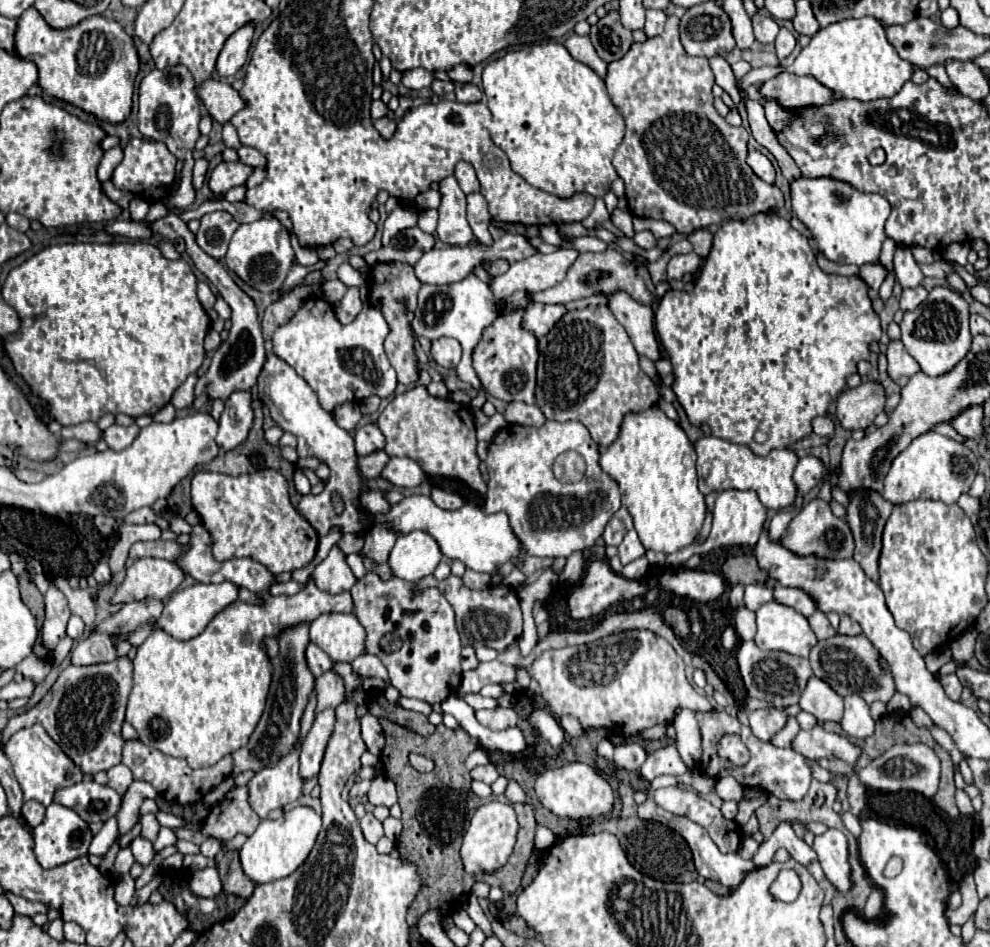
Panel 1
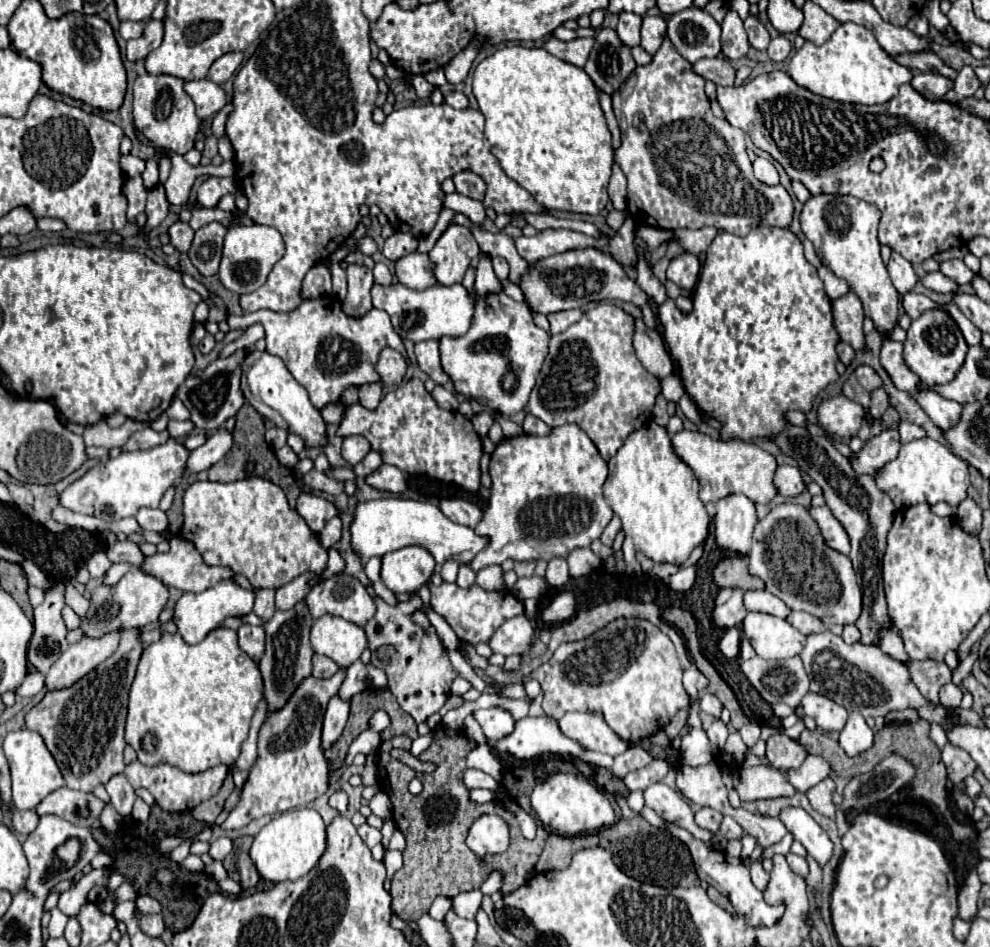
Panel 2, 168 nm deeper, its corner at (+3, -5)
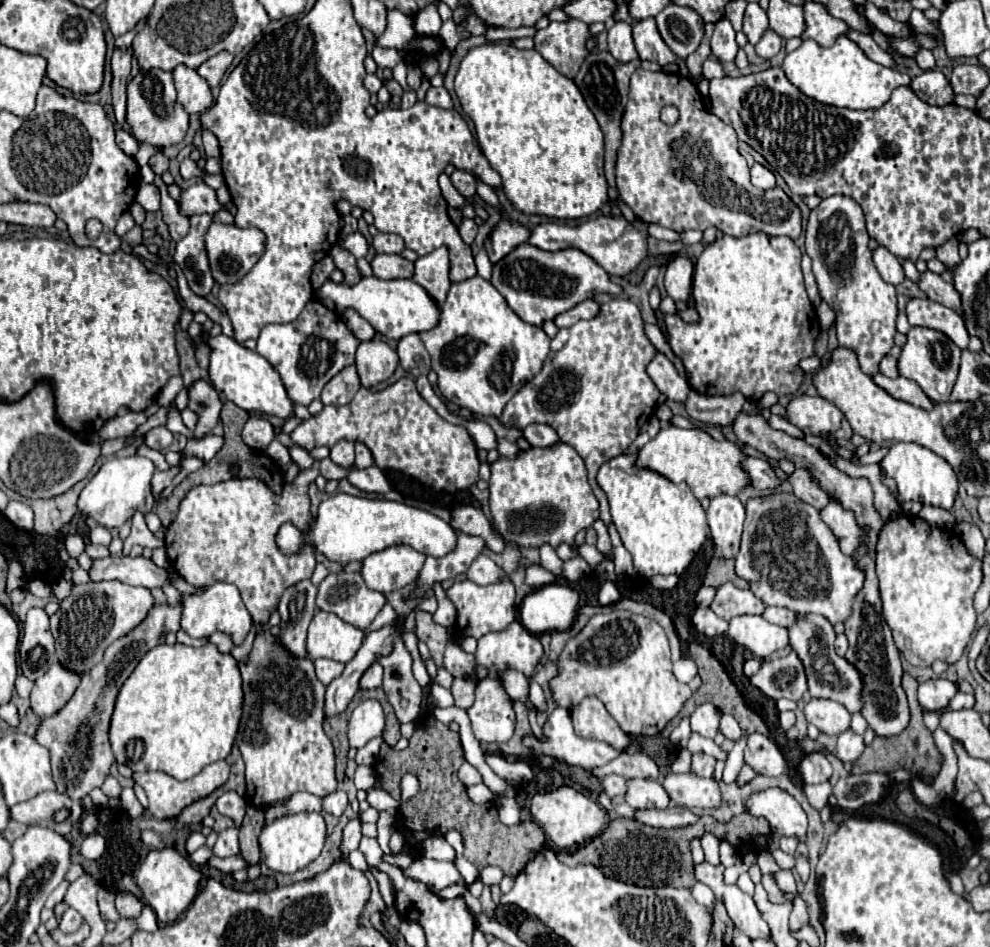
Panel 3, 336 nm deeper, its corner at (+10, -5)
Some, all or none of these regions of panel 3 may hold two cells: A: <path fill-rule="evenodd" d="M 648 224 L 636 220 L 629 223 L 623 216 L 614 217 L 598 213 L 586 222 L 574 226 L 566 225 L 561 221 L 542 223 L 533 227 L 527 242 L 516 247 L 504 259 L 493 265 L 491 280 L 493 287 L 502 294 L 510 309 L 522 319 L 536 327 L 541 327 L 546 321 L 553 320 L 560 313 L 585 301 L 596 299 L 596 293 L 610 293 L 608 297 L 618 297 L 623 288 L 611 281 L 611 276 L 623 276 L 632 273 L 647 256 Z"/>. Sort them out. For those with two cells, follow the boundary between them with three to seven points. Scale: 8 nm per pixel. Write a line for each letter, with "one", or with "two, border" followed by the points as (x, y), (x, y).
A: two, border (526, 243), (550, 251), (568, 247), (579, 248), (591, 256), (611, 275)

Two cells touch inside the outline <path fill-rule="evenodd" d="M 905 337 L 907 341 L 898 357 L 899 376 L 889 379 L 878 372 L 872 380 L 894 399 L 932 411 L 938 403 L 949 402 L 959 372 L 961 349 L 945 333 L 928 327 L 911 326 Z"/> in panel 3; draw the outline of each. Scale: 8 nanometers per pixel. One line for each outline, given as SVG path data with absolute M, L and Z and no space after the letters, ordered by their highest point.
M911 326L905 337L907 341L898 357L899 376L918 383L934 403L949 402L959 372L961 349L945 333L928 327Z
M878 372L872 376L872 380L894 399L921 407L925 411L932 411L934 406L937 405L934 401L931 401L930 397L927 397L918 383L911 381L911 379L906 379L906 377L898 376L896 379L889 379Z

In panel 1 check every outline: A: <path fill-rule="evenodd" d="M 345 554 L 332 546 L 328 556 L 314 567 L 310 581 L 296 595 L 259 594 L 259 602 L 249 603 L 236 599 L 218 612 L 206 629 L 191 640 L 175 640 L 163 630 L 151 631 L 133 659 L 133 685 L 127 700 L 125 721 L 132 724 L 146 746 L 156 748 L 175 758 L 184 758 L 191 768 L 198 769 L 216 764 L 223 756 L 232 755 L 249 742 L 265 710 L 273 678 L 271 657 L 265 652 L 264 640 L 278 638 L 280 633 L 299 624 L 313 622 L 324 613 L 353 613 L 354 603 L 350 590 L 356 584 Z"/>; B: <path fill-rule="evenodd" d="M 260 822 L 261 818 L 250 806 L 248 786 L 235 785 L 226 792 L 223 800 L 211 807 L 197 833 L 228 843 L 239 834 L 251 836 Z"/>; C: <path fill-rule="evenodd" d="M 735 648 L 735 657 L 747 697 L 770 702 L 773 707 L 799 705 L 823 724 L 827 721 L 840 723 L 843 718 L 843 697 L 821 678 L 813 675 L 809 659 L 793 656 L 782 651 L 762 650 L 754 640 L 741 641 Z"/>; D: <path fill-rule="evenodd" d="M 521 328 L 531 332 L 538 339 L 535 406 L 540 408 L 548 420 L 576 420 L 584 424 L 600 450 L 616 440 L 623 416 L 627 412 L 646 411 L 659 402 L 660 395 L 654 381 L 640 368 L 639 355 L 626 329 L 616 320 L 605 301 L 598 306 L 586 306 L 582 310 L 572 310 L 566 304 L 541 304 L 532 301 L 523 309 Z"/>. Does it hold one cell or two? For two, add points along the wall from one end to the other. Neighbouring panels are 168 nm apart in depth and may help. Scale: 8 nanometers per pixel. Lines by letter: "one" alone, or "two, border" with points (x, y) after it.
A: two, border (311, 579), (317, 587), (329, 593), (335, 594), (341, 591), (349, 591)
B: one
C: two, border (813, 675), (807, 680), (805, 687), (801, 691), (798, 698), (799, 704)
D: two, border (568, 307), (552, 327), (538, 339)

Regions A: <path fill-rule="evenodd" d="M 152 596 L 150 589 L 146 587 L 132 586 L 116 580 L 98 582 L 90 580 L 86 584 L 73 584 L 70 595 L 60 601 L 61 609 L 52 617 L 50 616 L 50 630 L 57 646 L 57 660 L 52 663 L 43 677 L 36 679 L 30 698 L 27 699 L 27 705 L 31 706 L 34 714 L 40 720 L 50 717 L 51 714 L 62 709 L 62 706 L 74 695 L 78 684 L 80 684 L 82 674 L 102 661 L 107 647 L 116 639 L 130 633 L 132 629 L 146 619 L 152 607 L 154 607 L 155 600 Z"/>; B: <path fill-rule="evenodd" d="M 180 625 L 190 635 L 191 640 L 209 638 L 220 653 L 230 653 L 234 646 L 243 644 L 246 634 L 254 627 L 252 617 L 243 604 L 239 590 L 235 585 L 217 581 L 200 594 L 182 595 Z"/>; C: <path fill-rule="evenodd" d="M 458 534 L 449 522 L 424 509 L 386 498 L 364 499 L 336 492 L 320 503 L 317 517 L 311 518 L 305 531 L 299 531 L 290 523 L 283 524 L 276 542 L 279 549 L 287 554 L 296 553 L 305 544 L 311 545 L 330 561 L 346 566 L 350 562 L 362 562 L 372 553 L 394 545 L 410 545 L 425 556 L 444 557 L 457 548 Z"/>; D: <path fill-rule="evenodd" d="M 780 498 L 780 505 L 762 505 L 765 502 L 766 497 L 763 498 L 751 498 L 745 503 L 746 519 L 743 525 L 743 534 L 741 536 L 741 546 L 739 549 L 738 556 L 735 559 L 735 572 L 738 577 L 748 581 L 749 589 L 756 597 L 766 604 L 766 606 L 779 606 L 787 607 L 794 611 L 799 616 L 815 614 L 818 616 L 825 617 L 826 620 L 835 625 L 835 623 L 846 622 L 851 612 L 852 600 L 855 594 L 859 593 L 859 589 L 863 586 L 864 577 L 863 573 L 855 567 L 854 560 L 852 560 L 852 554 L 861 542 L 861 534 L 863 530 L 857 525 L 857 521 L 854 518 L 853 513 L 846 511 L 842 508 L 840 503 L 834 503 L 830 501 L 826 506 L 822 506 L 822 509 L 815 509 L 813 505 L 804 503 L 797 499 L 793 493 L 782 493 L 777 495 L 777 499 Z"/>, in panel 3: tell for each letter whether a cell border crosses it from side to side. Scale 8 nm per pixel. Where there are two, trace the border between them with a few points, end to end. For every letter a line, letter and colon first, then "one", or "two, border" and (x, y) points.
A: two, border (57, 660), (67, 668), (81, 674)
B: two, border (209, 638), (215, 631), (219, 630), (227, 633), (235, 645)
C: one
D: two, border (819, 510), (818, 515), (837, 540), (839, 550), (850, 556)

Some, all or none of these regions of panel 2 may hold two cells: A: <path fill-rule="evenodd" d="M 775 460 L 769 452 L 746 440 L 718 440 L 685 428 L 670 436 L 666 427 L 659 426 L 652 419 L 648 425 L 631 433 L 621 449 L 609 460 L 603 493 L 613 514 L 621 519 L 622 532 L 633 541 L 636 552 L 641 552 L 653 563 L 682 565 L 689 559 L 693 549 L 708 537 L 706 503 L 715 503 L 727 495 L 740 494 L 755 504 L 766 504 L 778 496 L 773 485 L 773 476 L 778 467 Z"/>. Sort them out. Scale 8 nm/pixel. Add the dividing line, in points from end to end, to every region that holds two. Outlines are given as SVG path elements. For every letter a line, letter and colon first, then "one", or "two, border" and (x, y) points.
A: two, border (670, 436), (672, 450), (694, 474), (699, 485), (698, 494), (704, 504)

